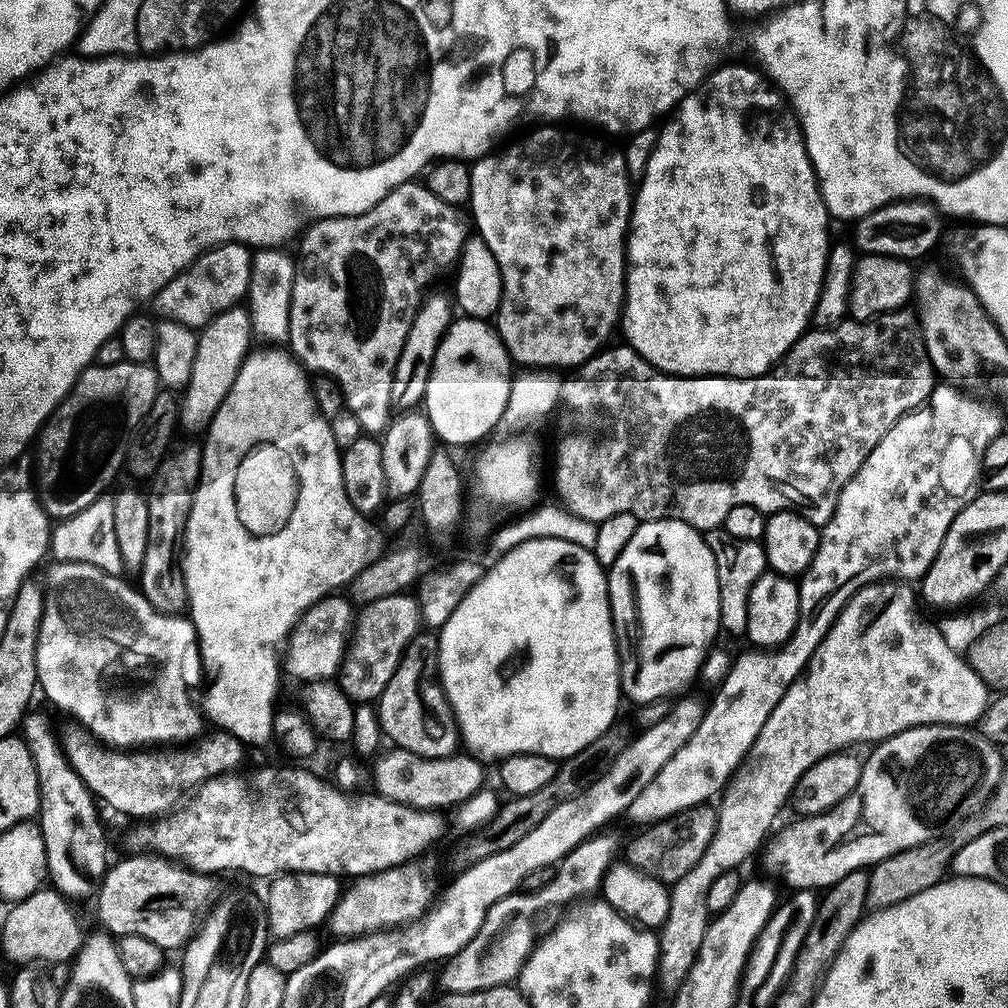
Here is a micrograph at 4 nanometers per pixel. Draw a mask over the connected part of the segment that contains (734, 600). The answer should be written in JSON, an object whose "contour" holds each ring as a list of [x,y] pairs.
{"contour":[[[723,527],[707,529],[706,539],[710,554],[714,554],[714,566],[718,570],[718,614],[721,629],[732,636],[743,637],[748,631],[750,590],[768,568],[763,543],[759,540],[734,538],[734,534],[724,531]]]}

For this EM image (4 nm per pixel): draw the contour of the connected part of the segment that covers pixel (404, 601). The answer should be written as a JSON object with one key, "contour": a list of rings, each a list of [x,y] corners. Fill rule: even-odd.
{"contour":[[[408,594],[378,598],[363,605],[350,628],[350,639],[338,671],[338,687],[349,700],[364,706],[379,701],[394,674],[404,647],[421,631],[420,608]],[[372,700],[372,701],[368,701]]]}

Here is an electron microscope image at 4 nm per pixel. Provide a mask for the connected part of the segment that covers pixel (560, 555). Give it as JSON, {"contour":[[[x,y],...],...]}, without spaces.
{"contour":[[[542,537],[528,540],[514,546],[509,552],[499,557],[493,568],[489,567],[483,578],[475,584],[458,602],[454,614],[439,629],[440,641],[440,685],[444,687],[446,698],[450,702],[452,712],[456,716],[456,727],[459,739],[469,753],[481,762],[499,762],[508,756],[517,756],[523,752],[567,758],[576,752],[581,752],[600,735],[609,731],[608,724],[616,720],[616,707],[622,701],[620,687],[620,658],[616,654],[616,631],[612,628],[612,608],[608,605],[608,577],[603,566],[596,561],[596,556],[590,549],[572,545],[557,537]]]}

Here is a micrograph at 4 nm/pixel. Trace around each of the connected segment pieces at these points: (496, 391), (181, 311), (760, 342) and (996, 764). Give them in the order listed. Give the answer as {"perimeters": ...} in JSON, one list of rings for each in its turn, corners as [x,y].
{"perimeters":[[[[460,318],[457,324],[448,324],[448,333],[436,351],[432,363],[432,373],[426,386],[426,394],[422,401],[423,411],[428,417],[428,423],[437,437],[440,436],[445,445],[472,444],[475,440],[483,441],[488,431],[496,423],[505,419],[505,408],[510,394],[511,384],[514,379],[513,365],[510,363],[508,351],[504,349],[499,335],[491,327],[488,328],[483,319]]],[[[220,244],[216,248],[209,248],[204,255],[198,257],[192,263],[191,268],[185,268],[180,275],[175,276],[165,288],[161,288],[154,297],[156,304],[155,315],[163,318],[165,321],[172,321],[175,324],[181,324],[186,328],[193,330],[203,330],[216,316],[224,311],[235,308],[247,297],[248,279],[252,269],[253,253],[247,247],[240,246],[233,250],[227,244]]],[[[728,64],[725,68],[723,66],[717,67],[699,88],[689,92],[676,105],[671,115],[663,121],[663,123],[665,122],[664,129],[658,132],[655,148],[649,155],[643,177],[634,192],[632,215],[626,237],[626,279],[624,281],[624,302],[622,305],[622,328],[624,324],[624,336],[628,339],[625,340],[627,347],[633,348],[653,368],[674,376],[760,376],[762,373],[769,371],[773,365],[784,359],[784,355],[790,351],[792,345],[796,343],[796,339],[804,335],[812,319],[812,311],[816,308],[816,299],[820,297],[820,288],[824,284],[824,270],[828,267],[828,253],[830,251],[830,239],[828,240],[830,217],[820,193],[816,172],[812,169],[812,159],[808,157],[808,152],[804,149],[804,134],[800,131],[800,121],[796,119],[783,95],[775,87],[765,83],[761,73],[755,67],[752,68],[742,68],[738,64]]],[[[923,724],[917,728],[911,728],[905,732],[900,732],[897,736],[889,736],[886,740],[881,740],[875,745],[876,748],[869,754],[860,765],[860,777],[858,786],[846,797],[838,806],[834,806],[828,812],[823,812],[817,816],[793,819],[793,824],[788,824],[780,833],[777,831],[763,845],[762,857],[764,856],[764,868],[772,876],[777,876],[780,880],[785,880],[792,890],[827,890],[833,884],[838,883],[846,874],[871,869],[873,864],[882,862],[882,858],[890,858],[890,854],[898,854],[902,850],[912,848],[915,844],[923,844],[925,840],[934,840],[938,836],[943,836],[959,826],[962,821],[968,820],[971,815],[984,807],[988,799],[992,797],[992,792],[998,786],[1000,773],[1005,771],[1006,764],[1000,761],[1001,749],[995,743],[981,735],[979,731],[968,726],[957,724]]]]}

